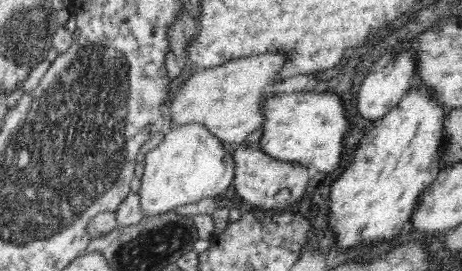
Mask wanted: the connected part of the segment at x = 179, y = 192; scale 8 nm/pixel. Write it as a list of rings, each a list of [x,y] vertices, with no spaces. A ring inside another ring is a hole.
[[[185,125],[165,133],[161,142],[146,153],[144,173],[138,192],[138,206],[146,218],[174,211],[177,206],[215,197],[232,188],[234,161],[217,140],[200,125]]]

